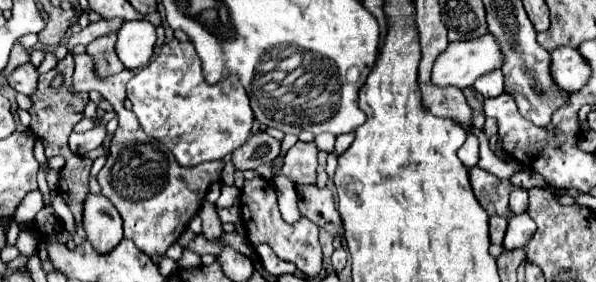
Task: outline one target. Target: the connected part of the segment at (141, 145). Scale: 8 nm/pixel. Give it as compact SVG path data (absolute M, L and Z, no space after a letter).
M73 54L75 74L73 88L81 92L97 90L105 100L109 100L117 112L118 128L111 140L111 152L107 156L107 164L97 174L101 184L101 194L107 196L123 218L125 238L133 240L135 246L147 256L163 256L167 248L177 242L177 238L185 232L191 218L199 212L199 204L203 202L207 188L213 182L221 180L223 160L215 160L211 164L199 164L195 168L183 168L177 164L175 156L169 148L147 136L137 122L135 114L125 110L125 86L133 78L131 70L121 70L115 76L99 78L95 74L93 58L83 54Z

